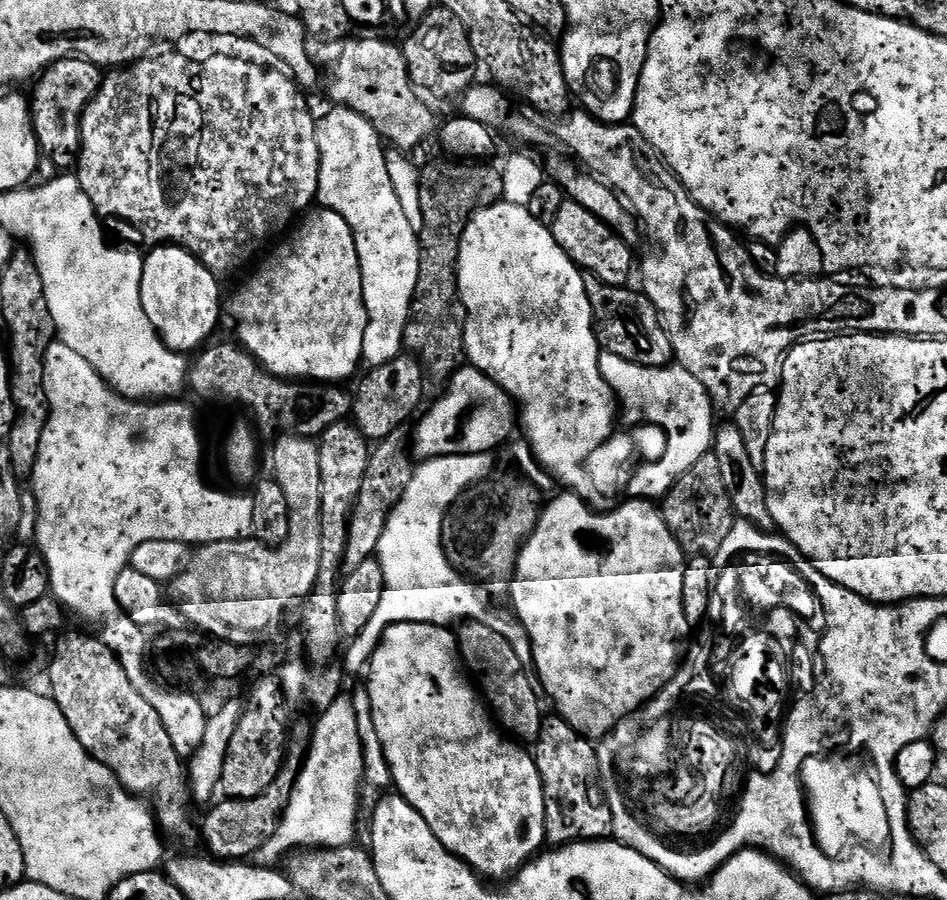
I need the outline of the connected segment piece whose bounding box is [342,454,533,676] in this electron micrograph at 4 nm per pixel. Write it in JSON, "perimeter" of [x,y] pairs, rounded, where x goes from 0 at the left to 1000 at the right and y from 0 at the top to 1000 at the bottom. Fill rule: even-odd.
{"perimeter":[[[518,506],[464,507],[447,512],[436,523],[433,540],[424,549],[420,562],[413,568],[408,587],[400,598],[397,621],[405,644],[403,664],[386,698],[373,708],[364,721],[361,734],[366,750],[383,750],[392,737],[407,700],[418,693],[467,693],[477,696],[483,691],[504,689],[517,696],[534,709],[551,733],[556,744],[563,741],[562,714],[555,700],[540,679],[523,680],[510,652],[504,651],[495,641],[483,636],[473,623],[467,607],[469,576],[477,559],[494,542],[521,528]]]}

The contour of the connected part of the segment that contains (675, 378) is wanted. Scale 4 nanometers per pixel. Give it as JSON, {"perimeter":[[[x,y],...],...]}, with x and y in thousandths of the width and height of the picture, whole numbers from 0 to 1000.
{"perimeter":[[[640,390],[634,392],[634,410],[636,411],[636,420],[640,420],[643,430],[646,431],[646,438],[652,446],[663,458],[673,458],[677,462],[677,468],[693,472],[705,481],[705,494],[703,500],[697,508],[690,510],[688,516],[680,526],[672,524],[667,529],[668,548],[684,549],[684,546],[704,548],[705,543],[712,540],[712,536],[716,536],[716,531],[720,527],[724,527],[724,522],[729,522],[729,518],[733,518],[733,513],[737,513],[737,509],[749,506],[754,498],[754,470],[752,471],[752,457],[754,450],[752,441],[748,439],[746,432],[741,429],[741,424],[737,424],[737,420],[733,420],[733,416],[729,416],[724,410],[717,407],[706,407],[703,409],[687,409],[686,407],[678,407],[665,402],[661,398],[653,398],[653,393],[644,393]]]}

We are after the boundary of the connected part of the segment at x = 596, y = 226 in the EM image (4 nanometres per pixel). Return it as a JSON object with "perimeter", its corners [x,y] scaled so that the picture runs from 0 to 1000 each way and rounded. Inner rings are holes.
{"perimeter":[[[597,221],[593,233],[589,233],[589,242],[582,249],[585,269],[593,273],[593,278],[608,292],[609,298],[620,306],[629,307],[635,316],[660,319],[667,307],[667,280],[665,272],[654,262],[636,242],[623,238],[619,229],[610,229],[610,224]]]}

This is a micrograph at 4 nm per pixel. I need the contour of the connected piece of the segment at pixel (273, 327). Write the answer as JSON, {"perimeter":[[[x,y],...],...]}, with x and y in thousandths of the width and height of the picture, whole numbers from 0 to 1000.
{"perimeter":[[[341,229],[326,234],[307,258],[308,263],[297,266],[297,271],[280,287],[279,294],[246,327],[242,338],[240,334],[239,347],[249,359],[252,381],[281,412],[299,422],[351,429],[370,421],[384,398],[382,376],[386,376],[389,350],[382,327],[378,273],[365,242]]]}

